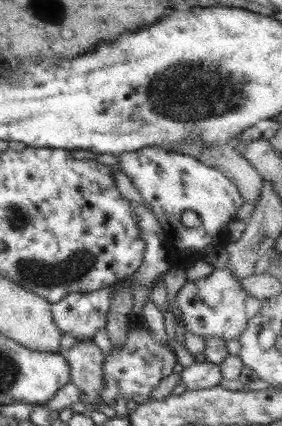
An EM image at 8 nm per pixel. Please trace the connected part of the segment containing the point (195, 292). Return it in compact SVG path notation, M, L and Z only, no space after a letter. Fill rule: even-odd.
M214 269L212 275L187 281L176 294L176 305L182 315L186 330L202 338L218 337L224 341L237 339L248 322L261 308L262 300L252 297L235 279L230 269Z

